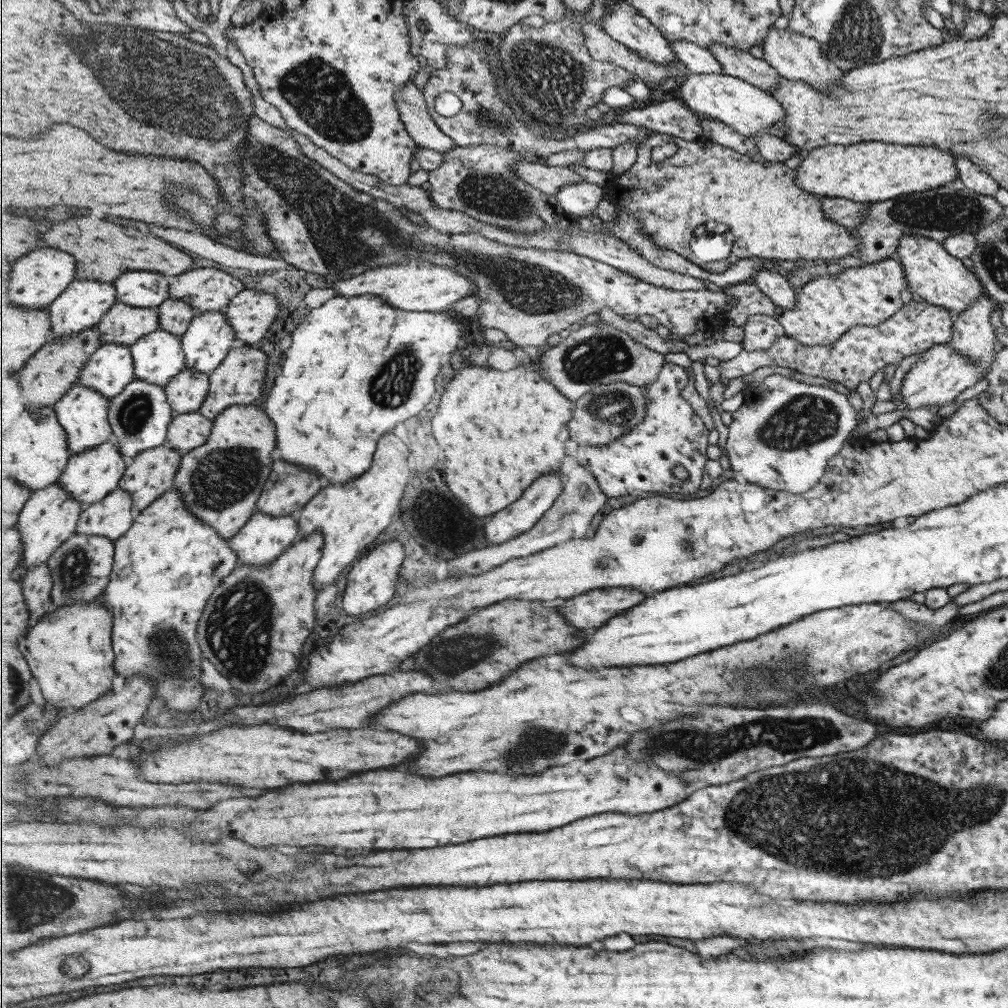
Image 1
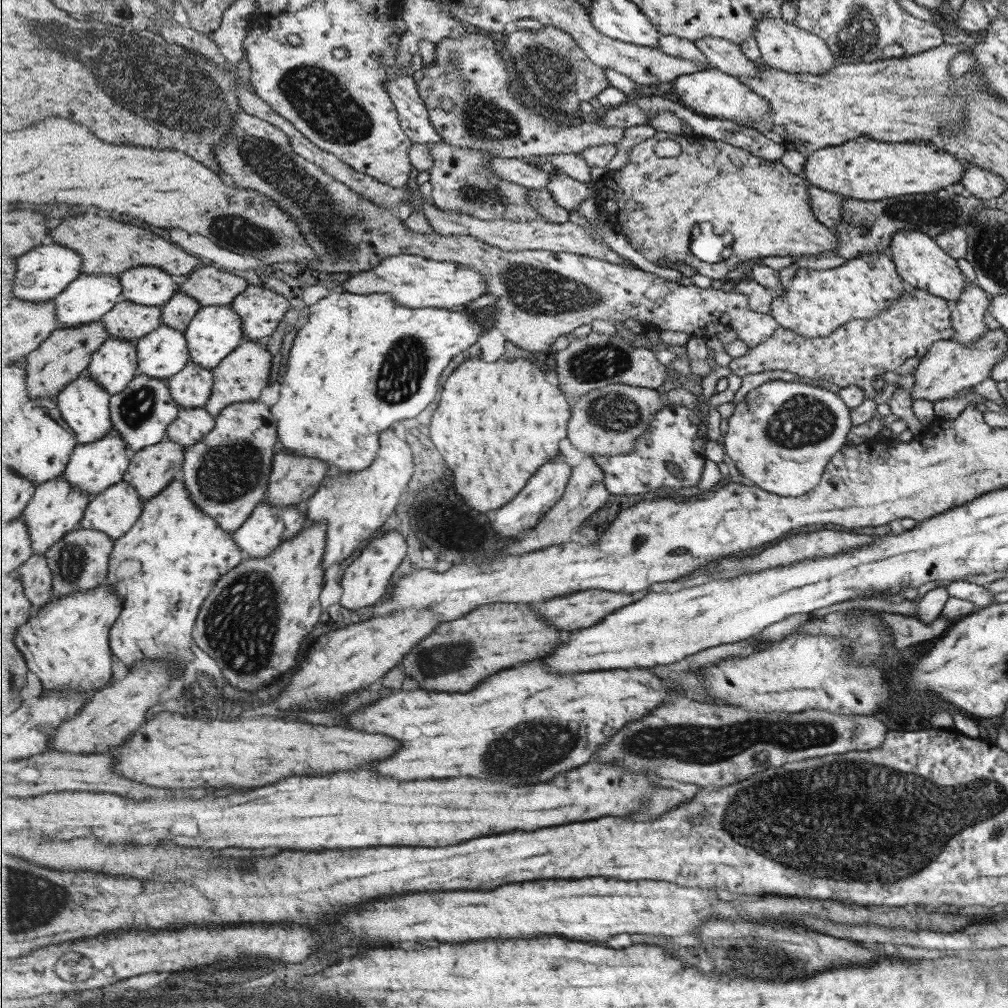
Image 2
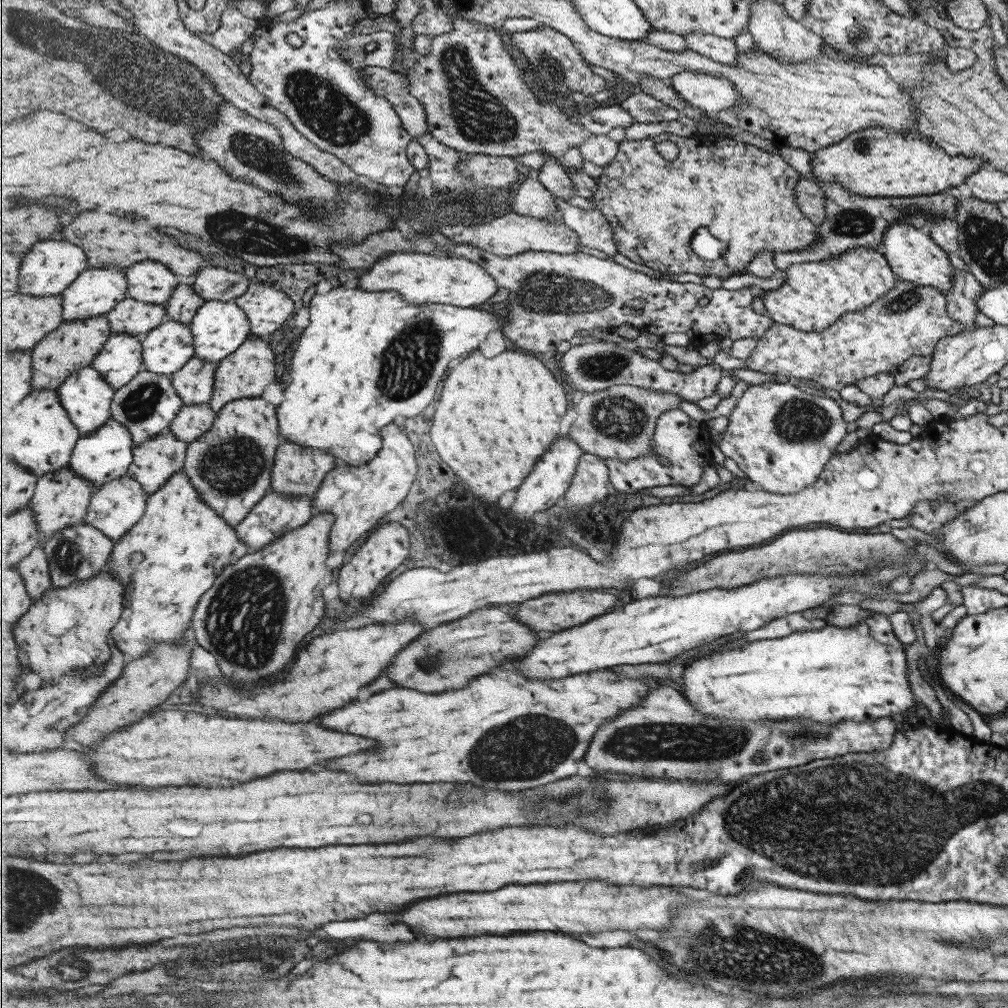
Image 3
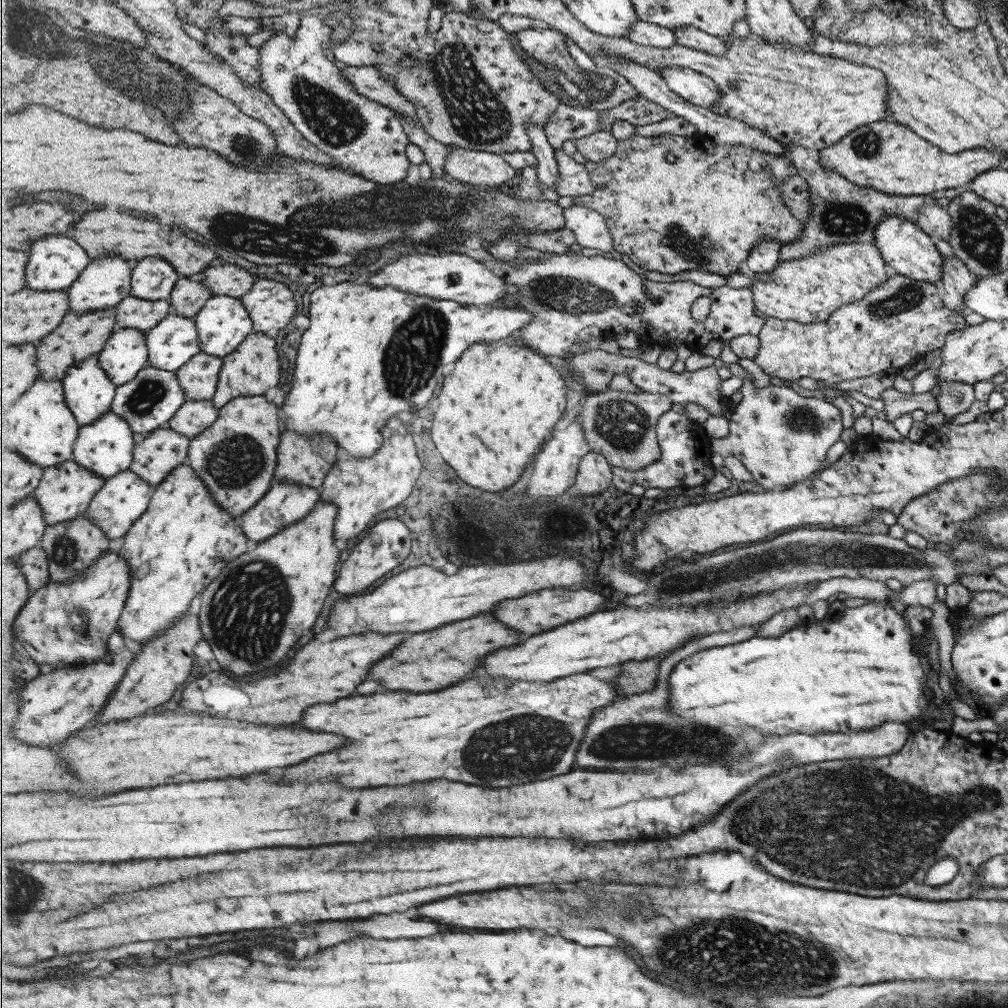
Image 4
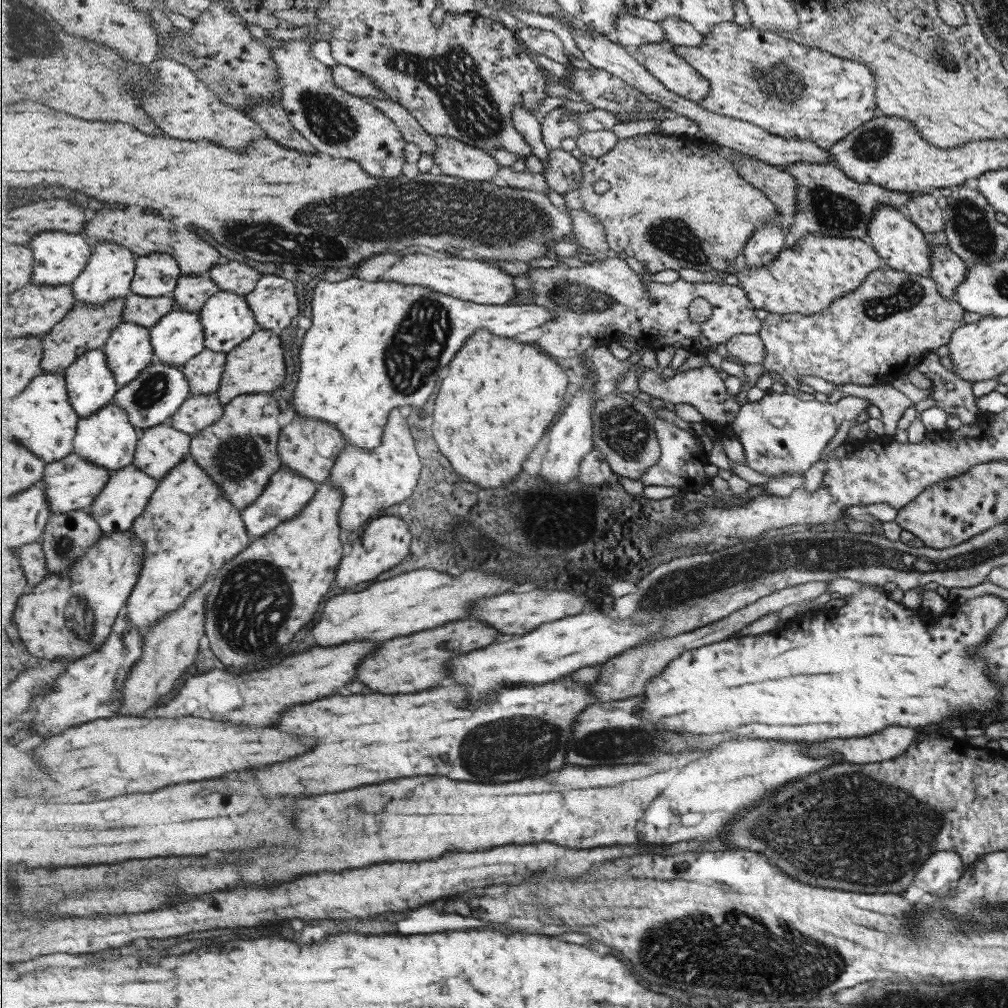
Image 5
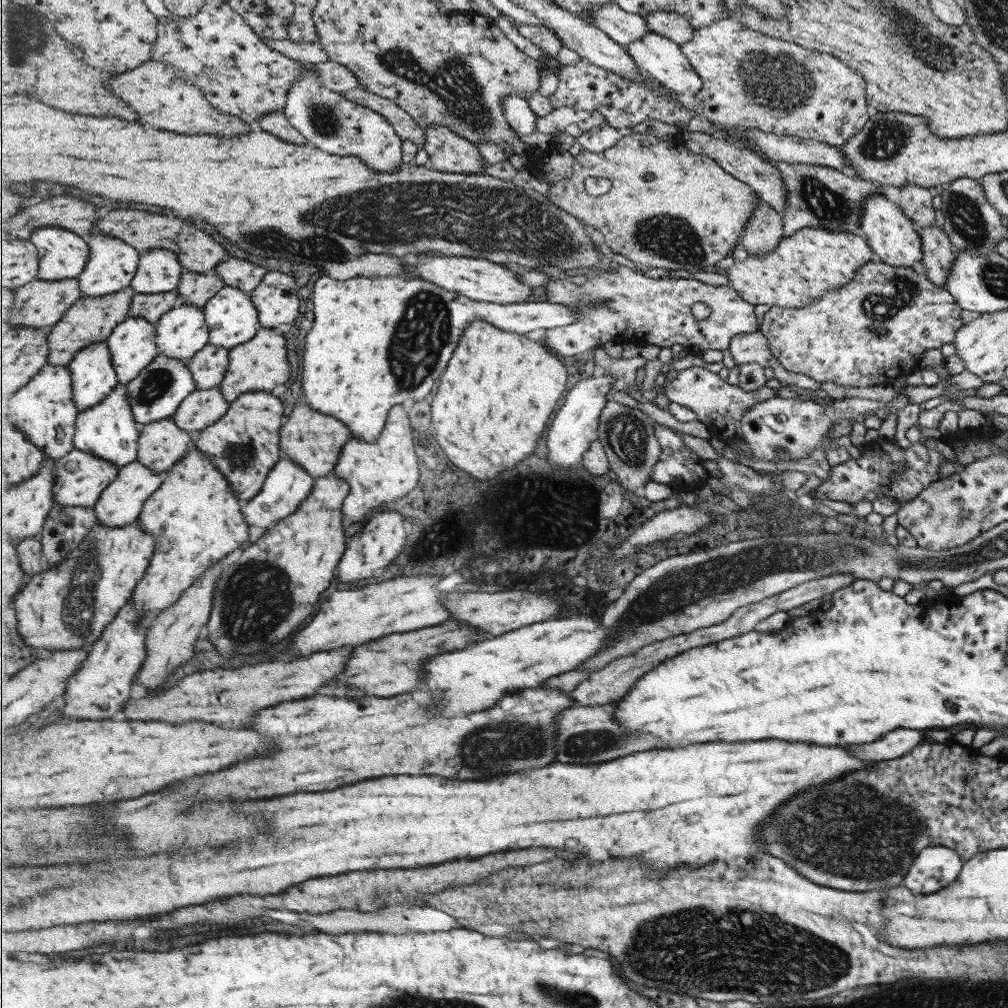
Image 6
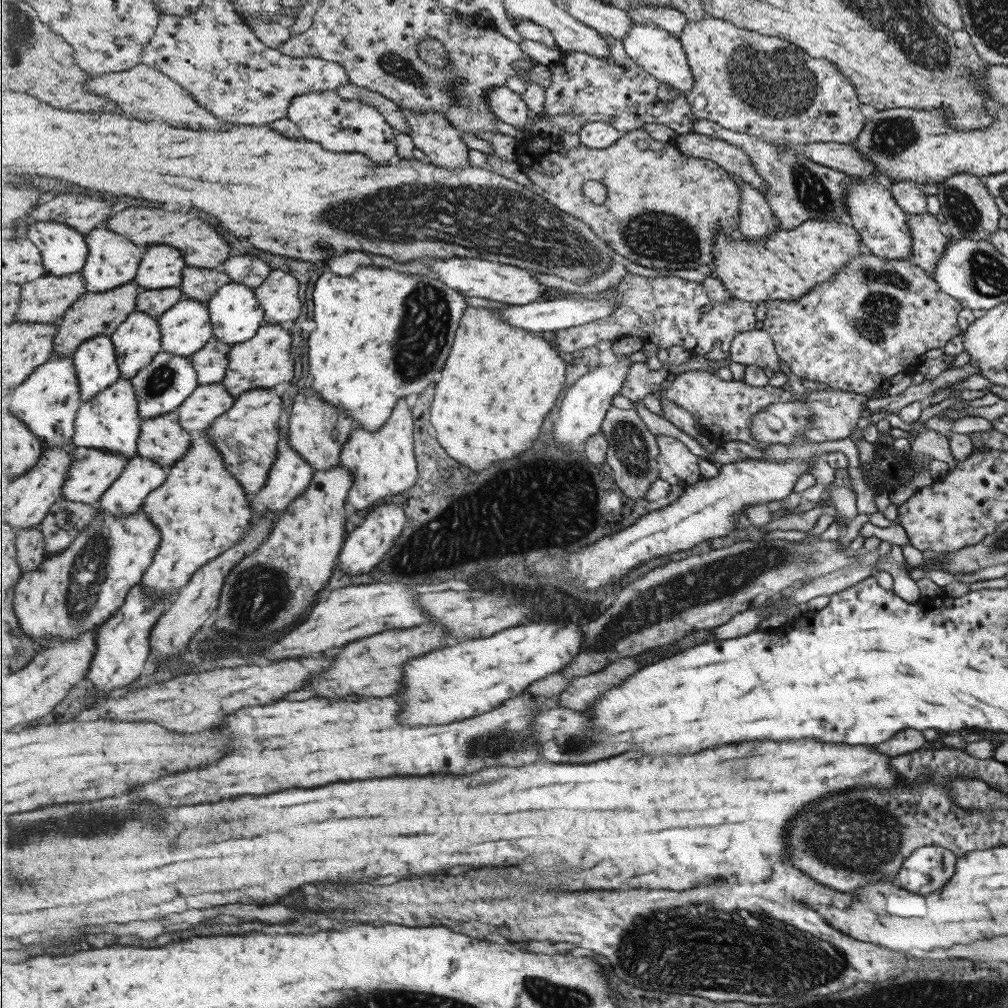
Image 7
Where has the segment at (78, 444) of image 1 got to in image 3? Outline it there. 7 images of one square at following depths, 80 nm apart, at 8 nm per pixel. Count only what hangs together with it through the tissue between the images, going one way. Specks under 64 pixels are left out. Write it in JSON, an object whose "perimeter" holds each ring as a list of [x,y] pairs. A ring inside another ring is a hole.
{"perimeter":[[[93,365],[71,374],[71,378],[67,378],[67,381],[63,382],[57,392],[63,408],[67,410],[69,418],[78,426],[83,438],[95,432],[101,426],[106,425],[112,418],[112,403],[116,391],[113,390],[112,384],[107,382]]]}

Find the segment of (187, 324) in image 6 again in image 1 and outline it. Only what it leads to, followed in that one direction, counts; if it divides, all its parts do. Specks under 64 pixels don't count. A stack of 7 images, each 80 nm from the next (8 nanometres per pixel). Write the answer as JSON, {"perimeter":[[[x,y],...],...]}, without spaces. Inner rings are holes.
{"perimeter":[[[159,329],[140,338],[131,350],[135,359],[136,378],[166,386],[186,369],[186,352],[182,337]]]}

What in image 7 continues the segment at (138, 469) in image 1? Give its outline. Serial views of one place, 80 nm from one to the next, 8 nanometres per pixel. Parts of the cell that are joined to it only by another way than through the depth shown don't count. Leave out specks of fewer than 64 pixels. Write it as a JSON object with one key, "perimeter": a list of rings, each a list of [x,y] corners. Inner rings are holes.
{"perimeter":[[[177,411],[142,422],[142,430],[138,440],[138,455],[141,458],[149,458],[165,468],[170,468],[177,461],[182,461],[191,446],[191,436],[189,436],[189,431],[182,424],[179,424]]]}

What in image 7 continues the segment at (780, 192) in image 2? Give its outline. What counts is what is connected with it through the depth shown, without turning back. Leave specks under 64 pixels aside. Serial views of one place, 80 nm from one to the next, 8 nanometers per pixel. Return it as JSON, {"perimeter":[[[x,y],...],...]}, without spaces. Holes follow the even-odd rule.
{"perimeter":[[[644,129],[623,134],[613,146],[604,149],[592,149],[579,144],[577,148],[567,150],[557,138],[535,135],[527,139],[527,151],[519,156],[523,158],[519,158],[518,163],[527,172],[537,194],[583,220],[618,254],[647,268],[667,271],[685,268],[710,270],[714,262],[717,233],[734,233],[740,224],[741,189],[728,170],[713,160],[687,156],[674,141],[655,140]],[[589,180],[606,187],[603,204],[597,205],[583,195],[583,186]]]}

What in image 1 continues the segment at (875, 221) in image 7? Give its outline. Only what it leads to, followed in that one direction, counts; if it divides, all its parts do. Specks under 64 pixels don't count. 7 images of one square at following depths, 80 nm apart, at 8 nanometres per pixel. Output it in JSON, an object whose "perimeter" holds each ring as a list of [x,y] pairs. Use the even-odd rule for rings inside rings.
{"perimeter":[[[917,235],[901,237],[896,258],[903,267],[904,279],[913,296],[925,299],[932,305],[941,305],[951,315],[966,309],[979,295],[984,295],[971,269],[965,269],[959,259],[947,254],[940,242]]]}

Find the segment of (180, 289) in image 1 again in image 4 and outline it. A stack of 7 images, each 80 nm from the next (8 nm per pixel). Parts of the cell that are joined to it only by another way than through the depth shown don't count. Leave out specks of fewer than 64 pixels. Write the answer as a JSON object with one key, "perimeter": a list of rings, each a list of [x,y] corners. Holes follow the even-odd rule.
{"perimeter":[[[234,263],[207,268],[201,281],[210,286],[215,295],[234,296],[239,299],[251,292],[257,278],[249,270]]]}

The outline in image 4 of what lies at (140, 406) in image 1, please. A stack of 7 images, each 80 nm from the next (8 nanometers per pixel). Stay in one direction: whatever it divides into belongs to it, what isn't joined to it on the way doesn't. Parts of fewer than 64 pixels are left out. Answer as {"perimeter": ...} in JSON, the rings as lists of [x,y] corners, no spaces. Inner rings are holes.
{"perimeter":[[[147,366],[138,374],[135,381],[129,382],[117,389],[117,394],[112,406],[112,412],[121,416],[131,425],[138,438],[145,437],[154,430],[168,427],[171,420],[187,402],[178,374],[175,371],[161,370]]]}

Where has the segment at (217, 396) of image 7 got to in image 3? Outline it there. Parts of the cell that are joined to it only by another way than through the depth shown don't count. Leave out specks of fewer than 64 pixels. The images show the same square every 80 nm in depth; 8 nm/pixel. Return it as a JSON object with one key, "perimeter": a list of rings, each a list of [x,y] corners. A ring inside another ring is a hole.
{"perimeter":[[[209,403],[193,406],[185,404],[169,431],[191,444],[205,434],[217,420],[218,412]]]}

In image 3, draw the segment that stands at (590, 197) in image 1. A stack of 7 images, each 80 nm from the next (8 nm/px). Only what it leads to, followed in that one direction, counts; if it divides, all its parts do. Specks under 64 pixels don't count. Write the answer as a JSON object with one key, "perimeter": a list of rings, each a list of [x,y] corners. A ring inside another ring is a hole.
{"perimeter":[[[551,154],[546,158],[540,169],[540,182],[555,196],[563,200],[569,200],[569,198],[573,198],[573,195],[576,195],[574,194],[574,185],[569,172]]]}

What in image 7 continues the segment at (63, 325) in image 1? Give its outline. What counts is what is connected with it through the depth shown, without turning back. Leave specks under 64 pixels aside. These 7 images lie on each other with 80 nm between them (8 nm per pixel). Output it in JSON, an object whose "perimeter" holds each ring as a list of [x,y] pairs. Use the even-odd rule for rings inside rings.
{"perimeter":[[[103,228],[92,230],[86,236],[86,241],[90,247],[90,256],[82,273],[90,293],[104,293],[135,281],[145,255],[144,248],[131,242],[125,235]]]}

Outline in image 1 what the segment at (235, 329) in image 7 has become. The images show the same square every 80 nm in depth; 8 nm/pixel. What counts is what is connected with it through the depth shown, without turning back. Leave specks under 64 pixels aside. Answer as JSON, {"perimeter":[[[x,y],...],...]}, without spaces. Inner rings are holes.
{"perimeter":[[[224,310],[207,311],[196,315],[189,325],[188,331],[181,336],[186,352],[186,368],[211,374],[230,354],[230,350],[238,345],[234,326],[230,323]]]}

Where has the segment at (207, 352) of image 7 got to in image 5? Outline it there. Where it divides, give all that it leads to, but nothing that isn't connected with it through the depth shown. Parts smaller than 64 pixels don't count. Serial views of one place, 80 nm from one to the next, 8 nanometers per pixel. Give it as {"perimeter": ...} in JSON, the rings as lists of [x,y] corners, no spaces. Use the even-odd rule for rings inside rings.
{"perimeter":[[[205,349],[181,366],[187,375],[193,396],[207,396],[220,390],[228,361],[228,353]]]}

